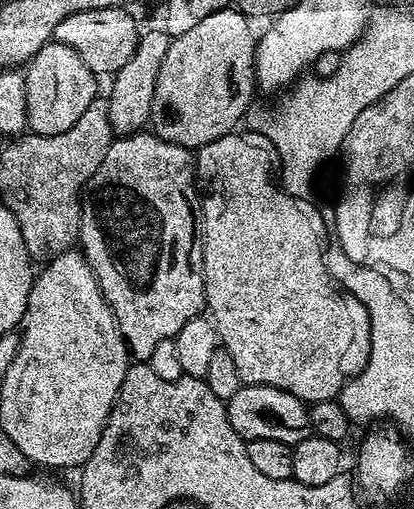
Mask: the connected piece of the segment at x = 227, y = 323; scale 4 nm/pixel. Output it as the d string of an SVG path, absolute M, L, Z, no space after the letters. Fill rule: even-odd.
M258 130L259 132L241 131L225 135L216 141L208 141L208 145L197 148L196 151L196 187L200 192L202 276L204 277L209 318L218 331L221 350L226 351L228 357L232 357L233 363L236 364L236 373L240 373L243 384L272 385L276 389L284 389L288 393L292 393L307 405L329 399L337 400L338 394L342 392L342 387L346 382L349 379L355 379L368 365L368 357L370 356L368 313L364 309L364 305L360 305L360 301L356 301L356 297L352 297L347 291L342 290L328 273L326 268L328 240L324 217L320 217L318 212L319 204L300 195L291 195L280 182L279 176L276 174L280 167L278 151L274 148L274 142L271 141L269 135L261 130Z

